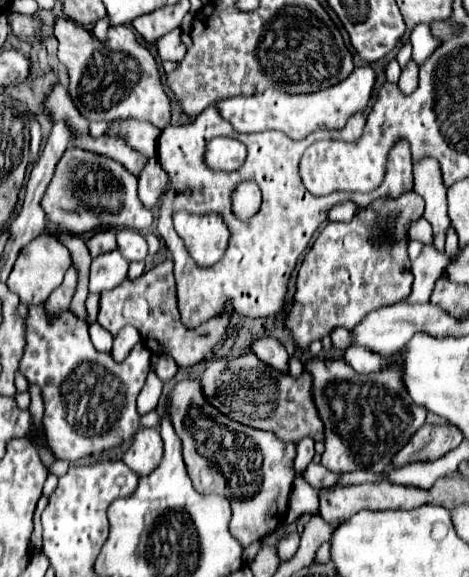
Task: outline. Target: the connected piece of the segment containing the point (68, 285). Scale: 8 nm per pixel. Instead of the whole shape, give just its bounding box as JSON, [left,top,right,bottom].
[45,267,77,317]

